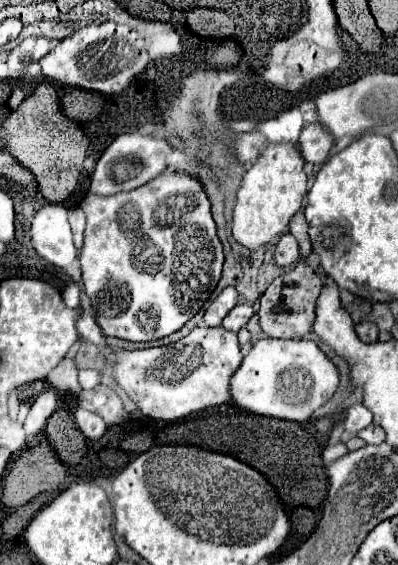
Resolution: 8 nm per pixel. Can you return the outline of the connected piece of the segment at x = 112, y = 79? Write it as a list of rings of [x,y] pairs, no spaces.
[[[105,22],[99,26],[85,26],[67,36],[39,64],[43,76],[49,80],[89,92],[117,94],[147,66],[147,60],[147,50],[137,30],[117,22]]]

